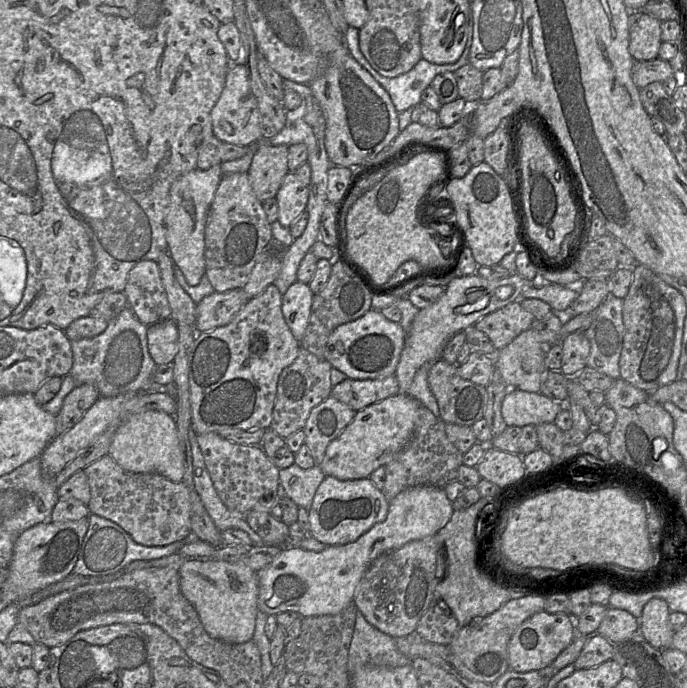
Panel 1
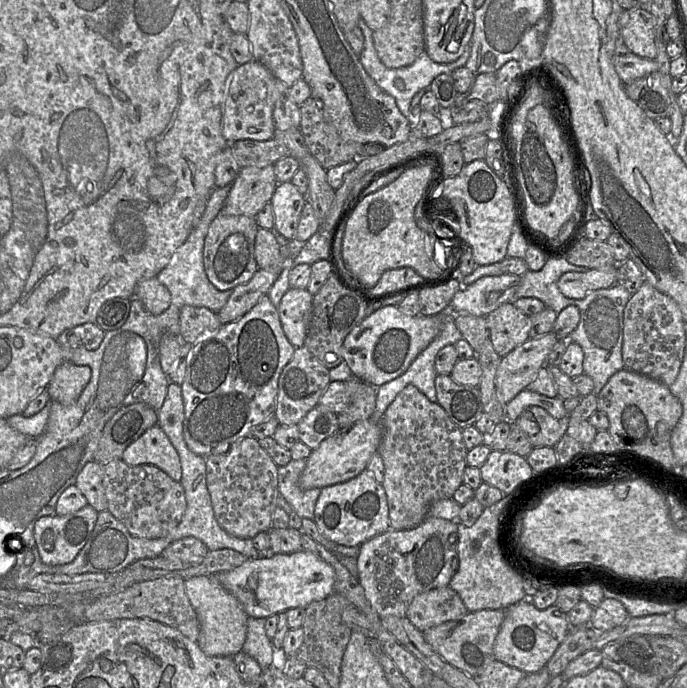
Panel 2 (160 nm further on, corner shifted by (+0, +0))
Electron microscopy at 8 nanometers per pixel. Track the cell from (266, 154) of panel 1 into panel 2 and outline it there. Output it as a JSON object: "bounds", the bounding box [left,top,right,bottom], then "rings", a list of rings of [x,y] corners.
{"bounds":[221,165,277,217],"rings":[[[273,165],[241,168],[229,187],[221,212],[255,217],[271,201],[277,184]]]}

